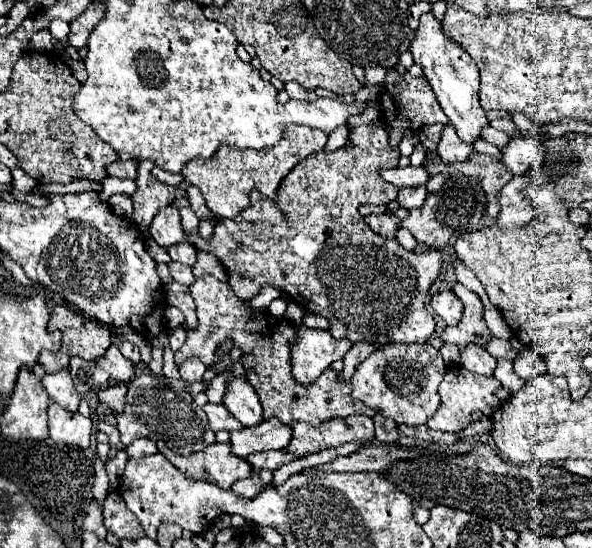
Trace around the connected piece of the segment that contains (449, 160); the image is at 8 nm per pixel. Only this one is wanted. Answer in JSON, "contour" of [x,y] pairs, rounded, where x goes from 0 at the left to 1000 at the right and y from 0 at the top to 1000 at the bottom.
{"contour":[[[762,226],[752,230],[748,245],[745,245],[745,259],[738,270],[738,281],[745,285],[745,292],[752,299],[765,299],[765,296],[785,296],[792,288],[792,281],[799,277],[799,266],[789,266],[765,237]]]}

